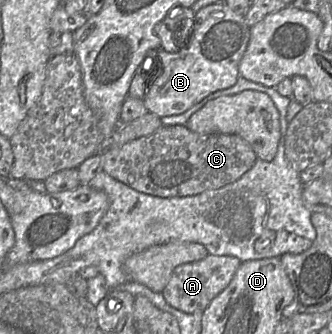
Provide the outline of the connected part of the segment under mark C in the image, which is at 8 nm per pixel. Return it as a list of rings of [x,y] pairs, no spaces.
[[[186,125],[161,126],[149,136],[107,149],[103,153],[103,172],[144,194],[187,197],[235,182],[256,160],[249,143],[237,135],[198,134]]]

